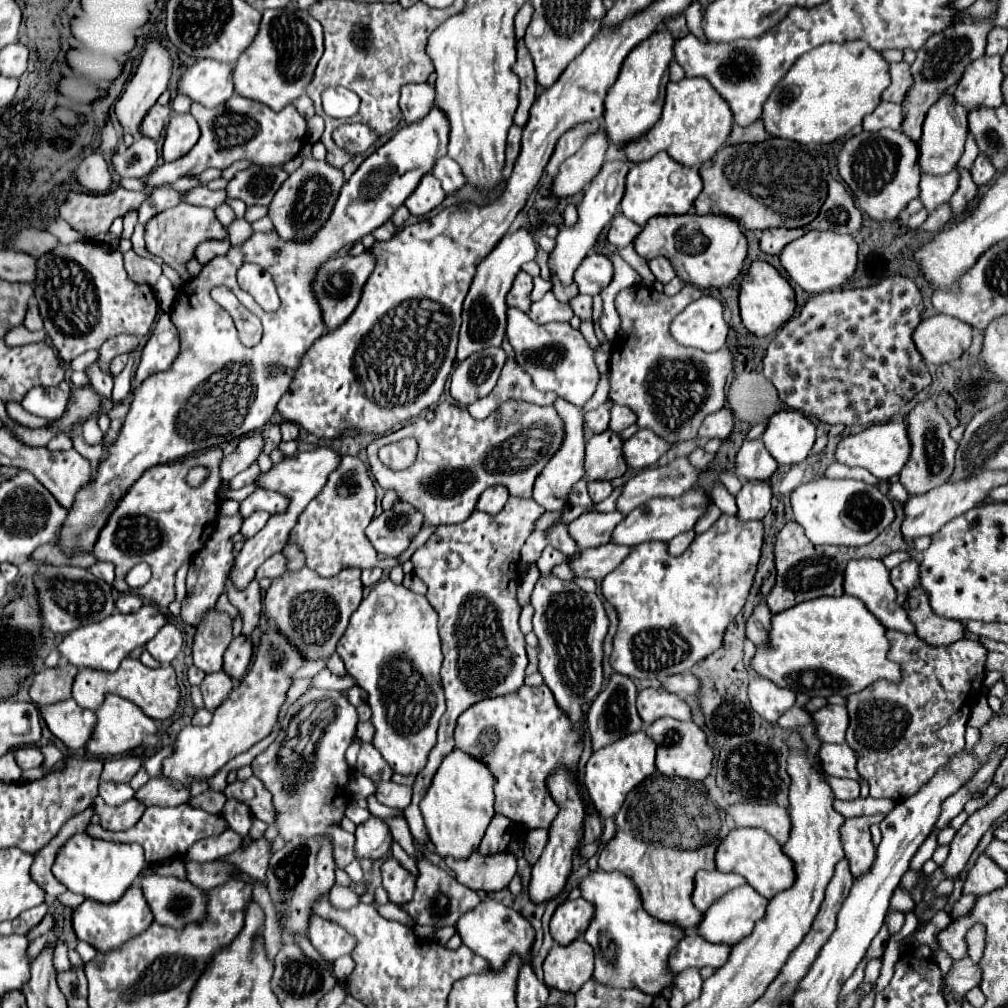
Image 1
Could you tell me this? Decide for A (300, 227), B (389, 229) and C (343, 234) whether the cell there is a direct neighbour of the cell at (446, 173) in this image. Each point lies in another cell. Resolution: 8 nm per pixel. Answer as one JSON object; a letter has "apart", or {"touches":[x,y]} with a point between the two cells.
{"A":"apart","B":"apart","C":{"touches":[435,160]}}

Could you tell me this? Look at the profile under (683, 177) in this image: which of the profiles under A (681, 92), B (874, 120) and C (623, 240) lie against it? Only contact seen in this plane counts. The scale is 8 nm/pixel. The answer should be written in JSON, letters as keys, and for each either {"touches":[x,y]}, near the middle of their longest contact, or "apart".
{"A":{"touches":[668,156]},"B":"apart","C":{"touches":[630,219]}}

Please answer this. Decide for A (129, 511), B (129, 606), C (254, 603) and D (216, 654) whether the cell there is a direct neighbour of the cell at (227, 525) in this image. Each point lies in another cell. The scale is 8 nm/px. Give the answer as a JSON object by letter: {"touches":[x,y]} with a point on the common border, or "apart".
{"A":{"touches":[208,538]},"B":"apart","C":{"touches":[224,584]},"D":{"touches":[204,613]}}

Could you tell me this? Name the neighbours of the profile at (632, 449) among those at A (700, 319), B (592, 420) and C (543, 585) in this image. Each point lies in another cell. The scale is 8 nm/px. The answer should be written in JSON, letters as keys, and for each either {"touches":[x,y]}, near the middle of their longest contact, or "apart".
{"A":"apart","B":"apart","C":"apart"}

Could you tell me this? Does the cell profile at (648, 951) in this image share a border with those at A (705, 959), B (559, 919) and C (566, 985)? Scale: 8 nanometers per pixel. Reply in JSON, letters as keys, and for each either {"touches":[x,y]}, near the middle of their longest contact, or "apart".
{"A":{"touches":[668,957]},"B":{"touches":[592,913]},"C":{"touches":[593,954]}}

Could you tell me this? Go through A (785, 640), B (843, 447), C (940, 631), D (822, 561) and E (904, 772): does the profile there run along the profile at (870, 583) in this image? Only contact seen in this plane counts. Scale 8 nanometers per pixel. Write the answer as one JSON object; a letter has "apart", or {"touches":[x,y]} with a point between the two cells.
{"A":{"touches":[867,608]},"B":"apart","C":{"touches":[909,618]},"D":{"touches":[848,563]},"E":{"touches":[900,630]}}

